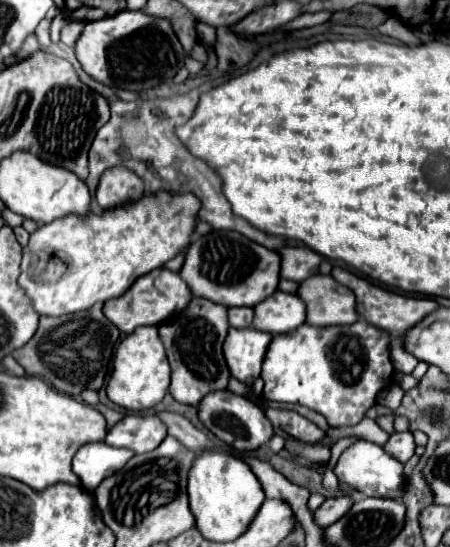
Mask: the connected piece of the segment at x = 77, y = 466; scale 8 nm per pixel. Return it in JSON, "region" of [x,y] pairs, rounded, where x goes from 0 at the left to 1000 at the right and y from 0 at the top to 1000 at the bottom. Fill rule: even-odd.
{"region":[[[227,806],[196,810],[169,824],[169,832],[160,839],[160,861],[178,872],[178,879],[191,894],[209,898],[227,883],[227,876],[236,876],[240,868],[249,868],[267,854],[276,854],[276,846],[293,832],[298,832],[298,824],[244,817]]]}

